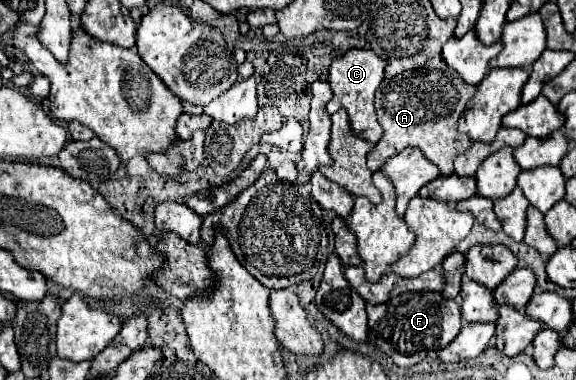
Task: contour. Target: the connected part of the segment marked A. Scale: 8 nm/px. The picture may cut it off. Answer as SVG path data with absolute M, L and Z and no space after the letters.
M432 57L418 69L384 79L376 91L376 113L384 127L384 135L368 153L370 171L378 171L392 155L406 147L418 147L434 165L440 167L442 175L452 175L454 157L472 145L470 137L458 133L456 123L474 93L476 87L462 81L458 73L442 61L442 57Z

